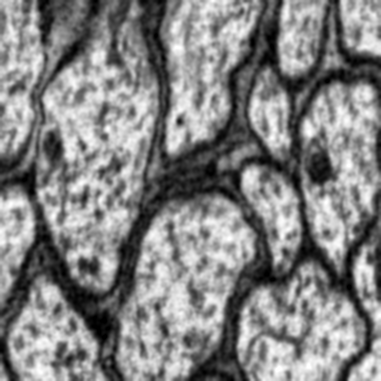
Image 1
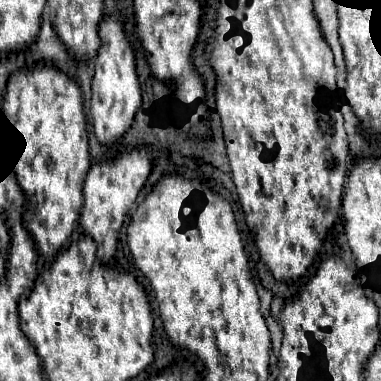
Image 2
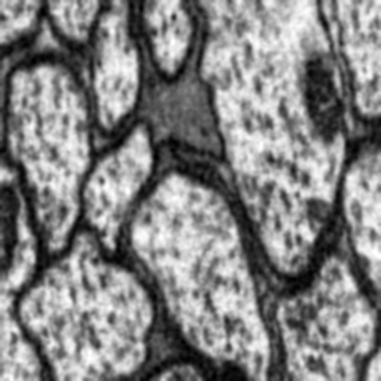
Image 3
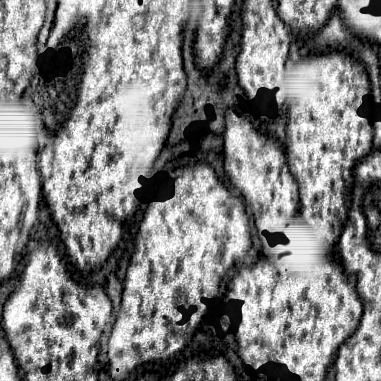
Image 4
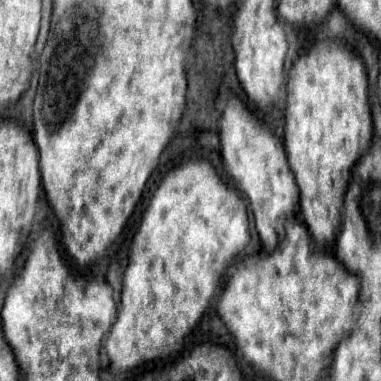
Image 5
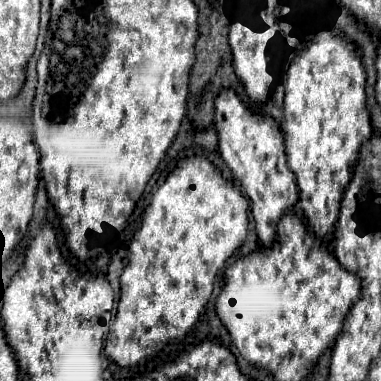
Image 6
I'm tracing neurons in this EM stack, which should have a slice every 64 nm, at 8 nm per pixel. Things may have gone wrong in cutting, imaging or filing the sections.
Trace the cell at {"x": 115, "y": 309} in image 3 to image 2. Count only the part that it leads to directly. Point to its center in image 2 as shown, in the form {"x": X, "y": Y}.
{"x": 91, "y": 326}

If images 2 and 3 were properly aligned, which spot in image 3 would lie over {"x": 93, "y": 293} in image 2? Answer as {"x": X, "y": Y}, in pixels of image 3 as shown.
{"x": 93, "y": 293}

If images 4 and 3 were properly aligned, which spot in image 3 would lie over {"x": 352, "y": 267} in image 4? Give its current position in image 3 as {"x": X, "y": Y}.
{"x": 28, "y": 267}

